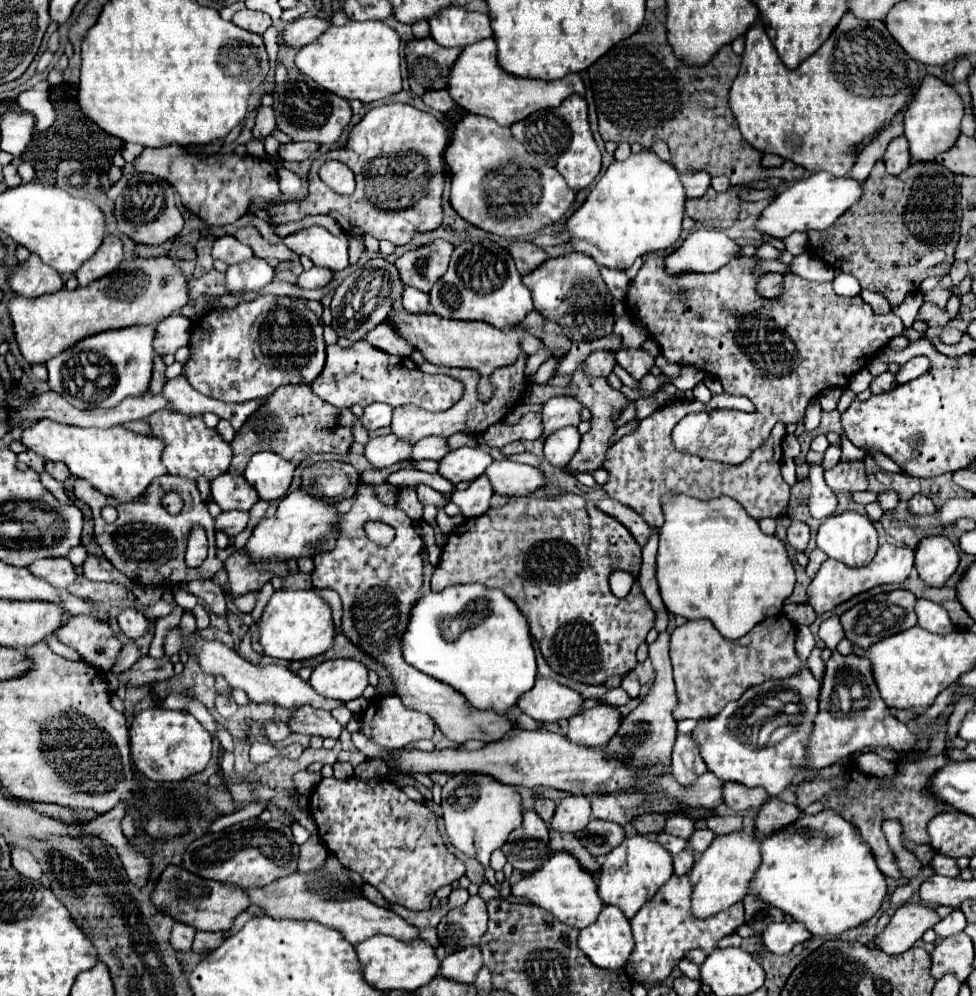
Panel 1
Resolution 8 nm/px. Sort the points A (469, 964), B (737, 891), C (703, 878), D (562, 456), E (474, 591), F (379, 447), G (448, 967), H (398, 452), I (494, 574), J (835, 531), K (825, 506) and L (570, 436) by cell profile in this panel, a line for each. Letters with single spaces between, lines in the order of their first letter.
A G
B C
D L
E
F H
I
J
K

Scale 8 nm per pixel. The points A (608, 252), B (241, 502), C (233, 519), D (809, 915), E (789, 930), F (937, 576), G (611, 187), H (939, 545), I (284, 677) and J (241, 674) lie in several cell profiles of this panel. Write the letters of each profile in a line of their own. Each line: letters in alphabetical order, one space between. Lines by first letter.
A G
B
C
D
E
F H
I J

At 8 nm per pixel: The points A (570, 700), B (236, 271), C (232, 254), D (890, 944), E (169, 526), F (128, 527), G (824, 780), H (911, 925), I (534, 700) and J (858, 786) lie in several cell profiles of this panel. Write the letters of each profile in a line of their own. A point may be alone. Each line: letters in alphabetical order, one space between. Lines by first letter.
A I
B
C
D H
E F
G J

